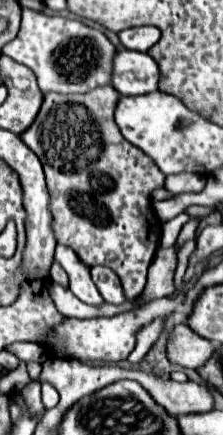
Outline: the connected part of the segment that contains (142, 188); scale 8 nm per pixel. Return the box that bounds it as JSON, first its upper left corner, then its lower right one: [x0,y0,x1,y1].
[22,86,164,298]

